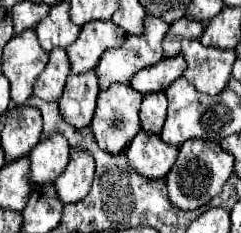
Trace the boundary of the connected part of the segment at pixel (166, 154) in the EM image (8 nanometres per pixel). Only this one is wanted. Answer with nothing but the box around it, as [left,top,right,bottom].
[125,132,177,180]

